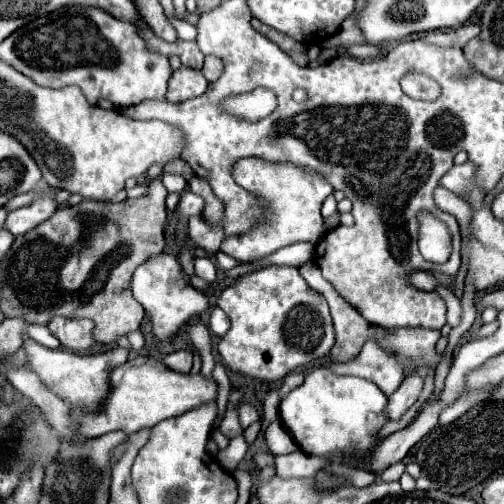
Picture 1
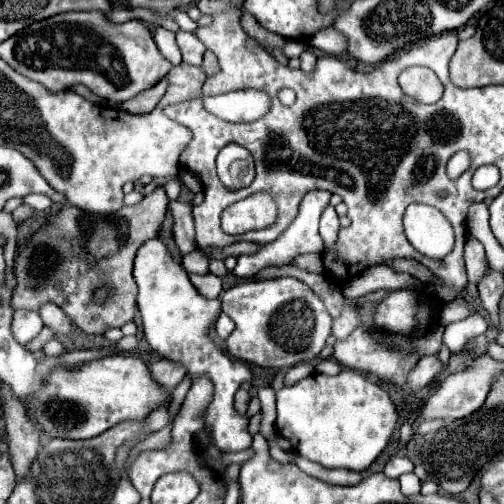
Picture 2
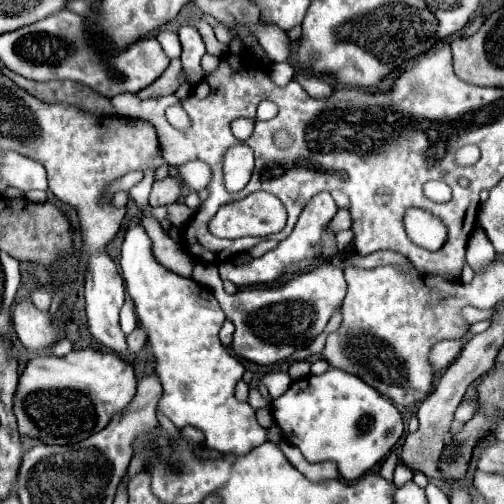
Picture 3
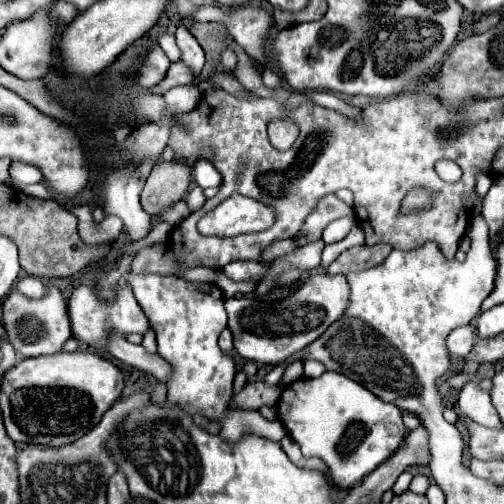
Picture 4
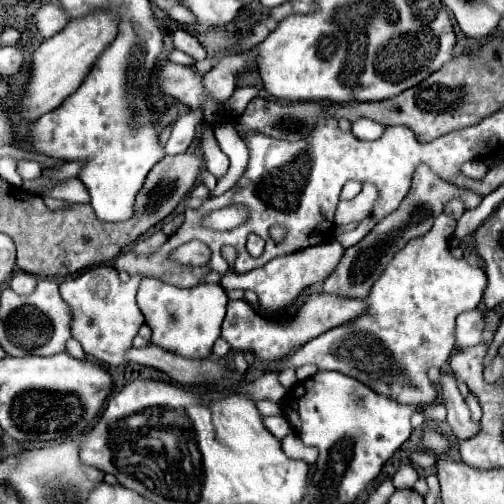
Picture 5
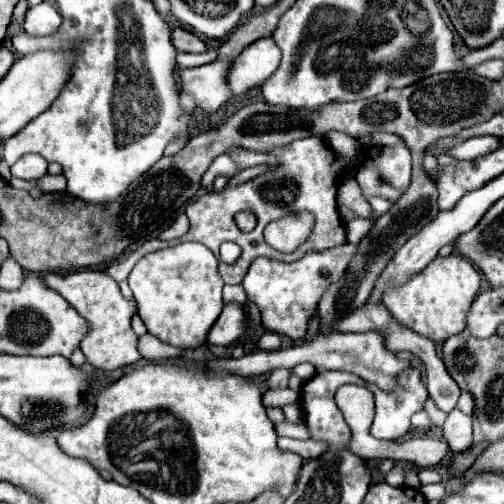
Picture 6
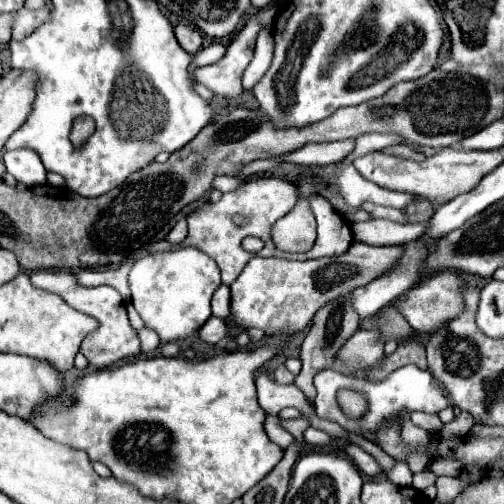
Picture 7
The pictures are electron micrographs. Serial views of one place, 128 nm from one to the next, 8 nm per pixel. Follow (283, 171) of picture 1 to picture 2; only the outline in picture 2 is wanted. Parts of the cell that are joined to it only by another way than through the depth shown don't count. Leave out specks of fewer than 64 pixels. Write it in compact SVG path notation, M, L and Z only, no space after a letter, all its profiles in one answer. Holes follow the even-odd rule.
M230 144L220 150L218 176L228 189L238 190L250 186L254 174L254 160L246 148ZM312 190L312 192L304 194L304 198L300 202L300 208L298 208L298 216L292 220L288 230L284 230L280 234L280 238L276 238L274 242L260 246L258 252L238 256L234 274L240 276L240 278L250 278L250 276L254 276L256 272L260 272L266 266L284 266L294 256L310 254L310 252L322 252L324 250L324 242L322 242L322 238L318 234L318 222L320 222L320 216L322 216L322 212L324 212L324 208L328 204L330 204L330 194L324 192L324 190Z

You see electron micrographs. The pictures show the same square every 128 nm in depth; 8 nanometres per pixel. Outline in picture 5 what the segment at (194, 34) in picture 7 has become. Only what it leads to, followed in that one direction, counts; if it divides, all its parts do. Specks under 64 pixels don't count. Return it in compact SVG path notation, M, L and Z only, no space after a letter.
M176 30L174 32L174 48L186 52L194 60L204 60L206 58L206 52L200 46L200 42L194 36L190 36L188 32L184 32L184 30Z

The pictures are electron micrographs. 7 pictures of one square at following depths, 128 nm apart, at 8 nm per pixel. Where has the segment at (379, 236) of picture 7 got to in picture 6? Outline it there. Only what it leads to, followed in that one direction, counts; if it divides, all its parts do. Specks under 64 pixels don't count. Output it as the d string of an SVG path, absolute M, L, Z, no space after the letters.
M354 218L346 224L346 236L348 236L348 242L352 244L358 244L368 232L370 228L374 226L372 220L366 220L366 218Z

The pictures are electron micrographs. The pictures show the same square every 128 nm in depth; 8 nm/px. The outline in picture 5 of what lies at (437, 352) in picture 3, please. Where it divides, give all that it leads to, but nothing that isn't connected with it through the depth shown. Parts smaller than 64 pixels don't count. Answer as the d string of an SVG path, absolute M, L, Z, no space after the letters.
M478 308L472 312L464 312L456 320L456 348L470 348L482 342L484 328L484 312Z

